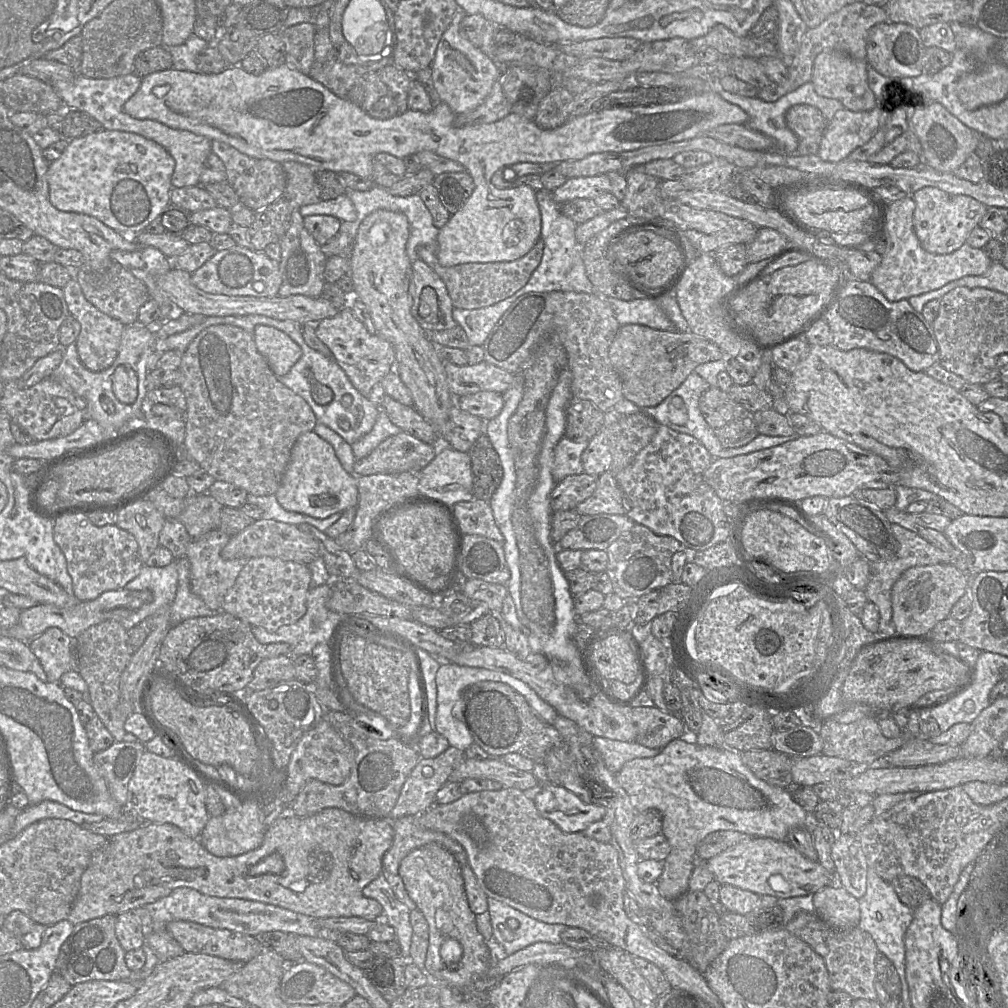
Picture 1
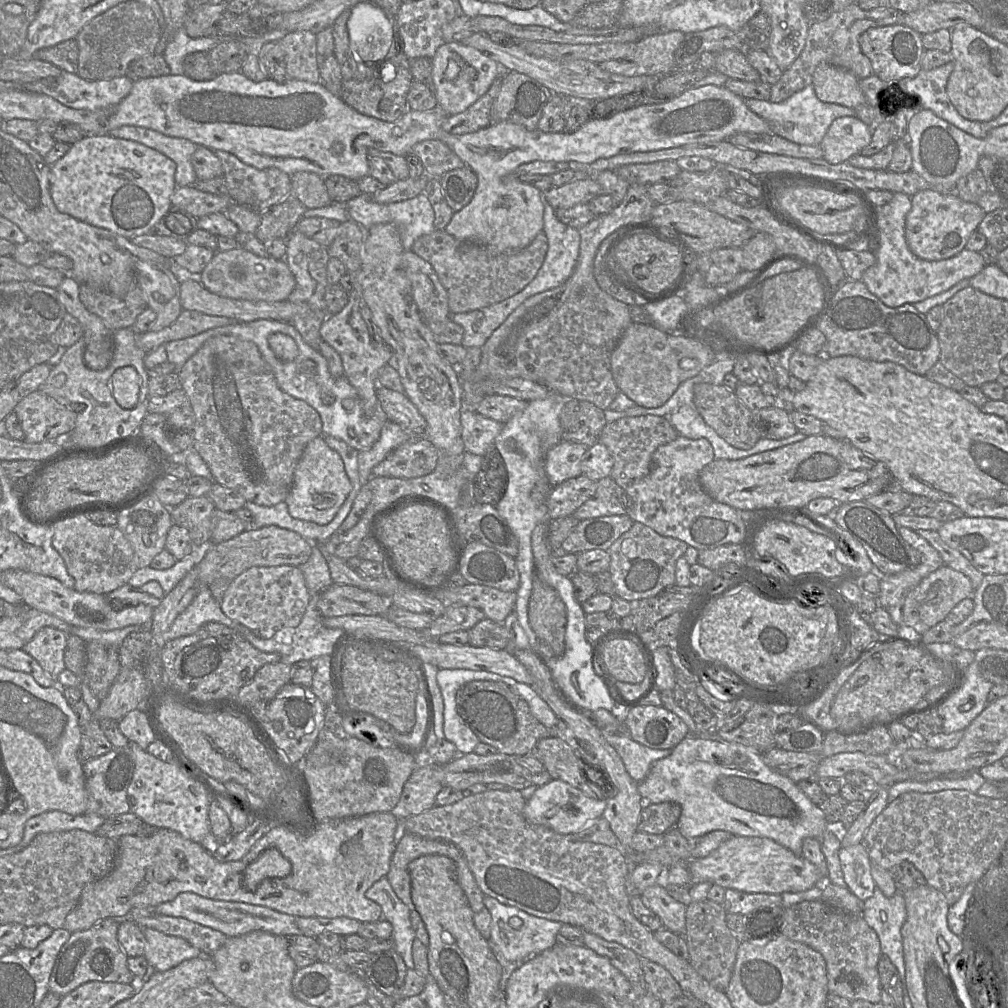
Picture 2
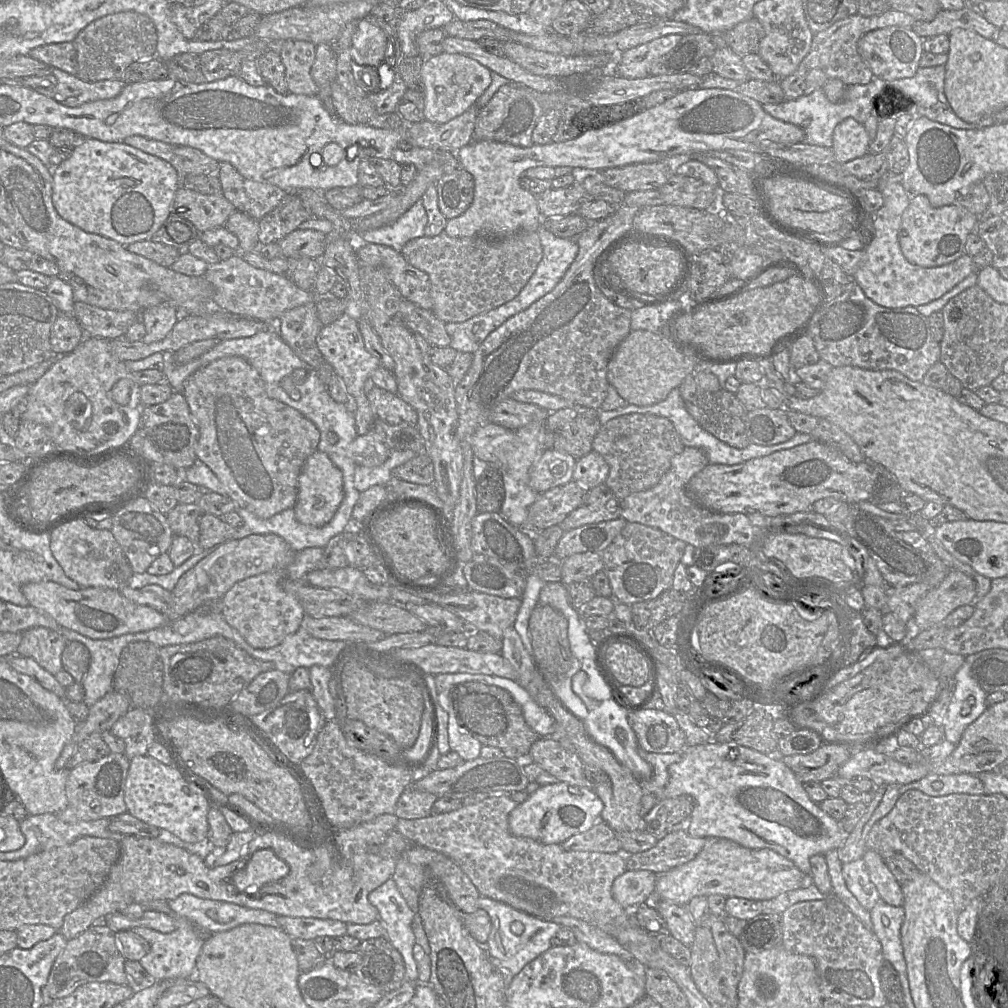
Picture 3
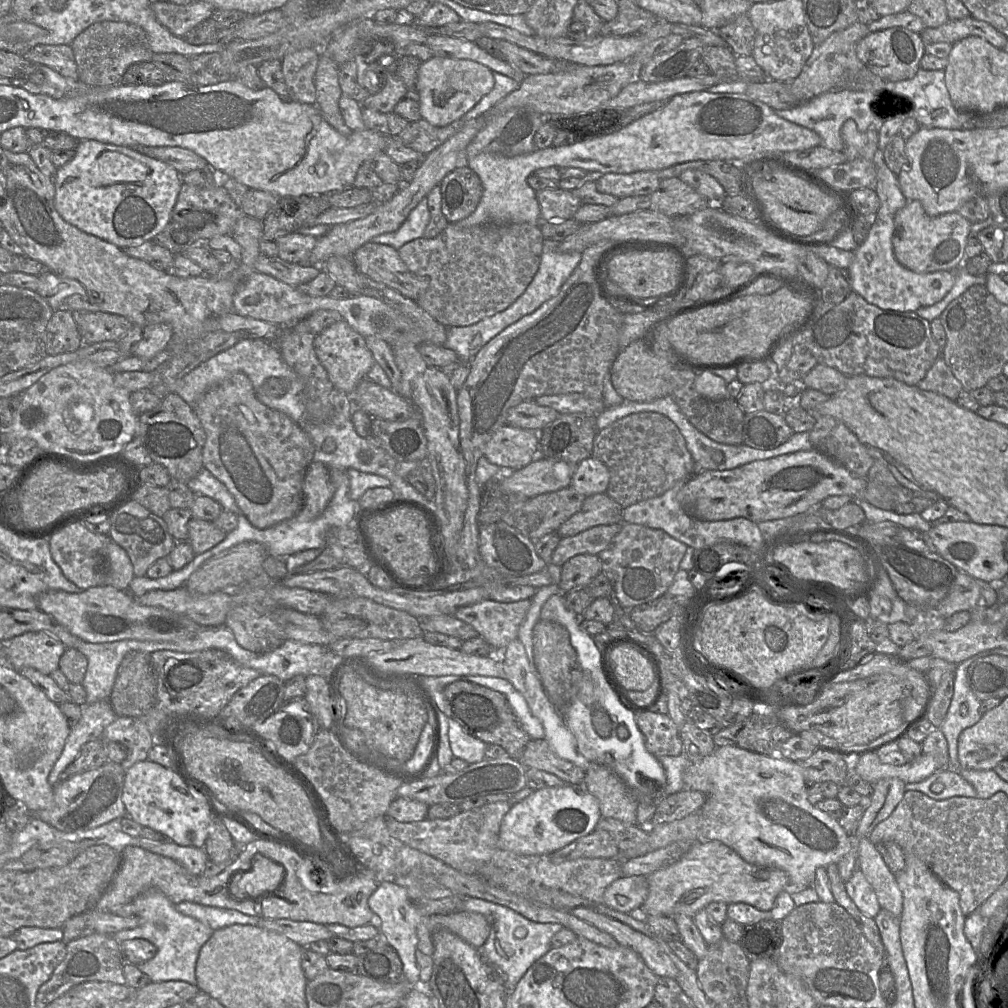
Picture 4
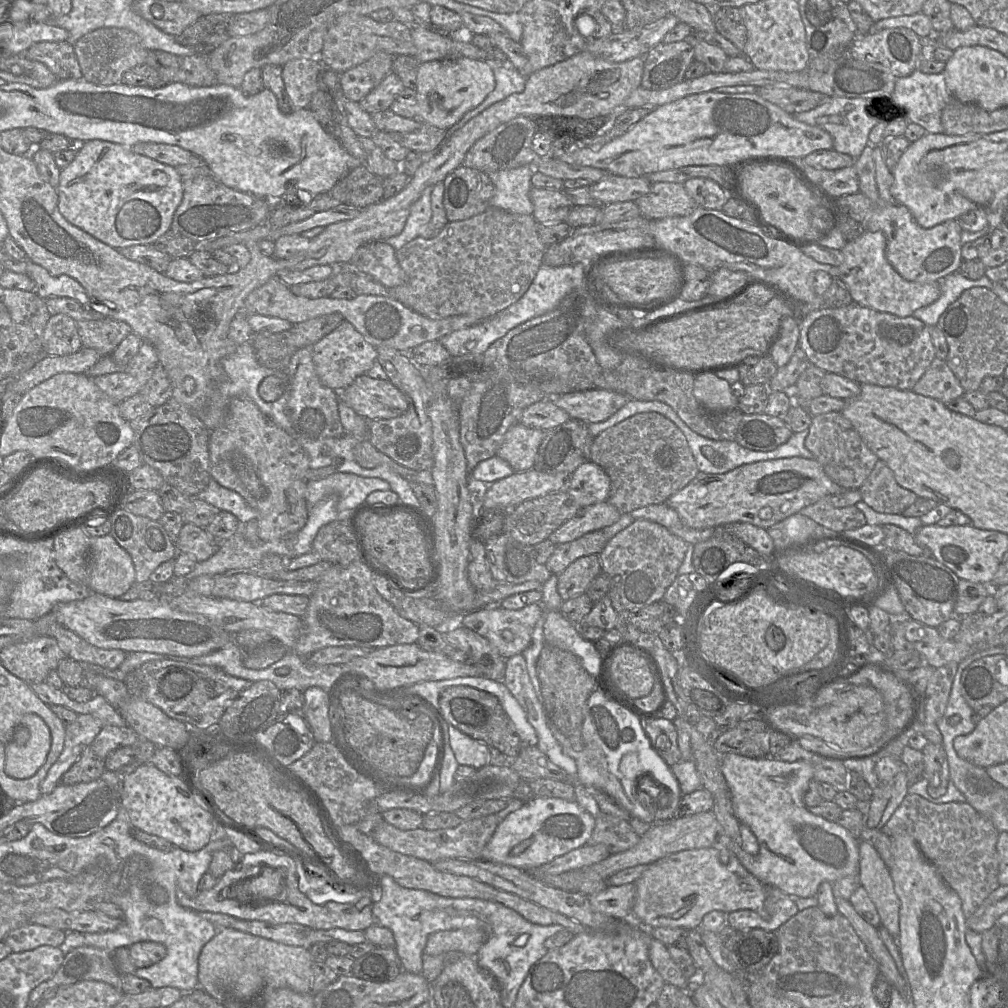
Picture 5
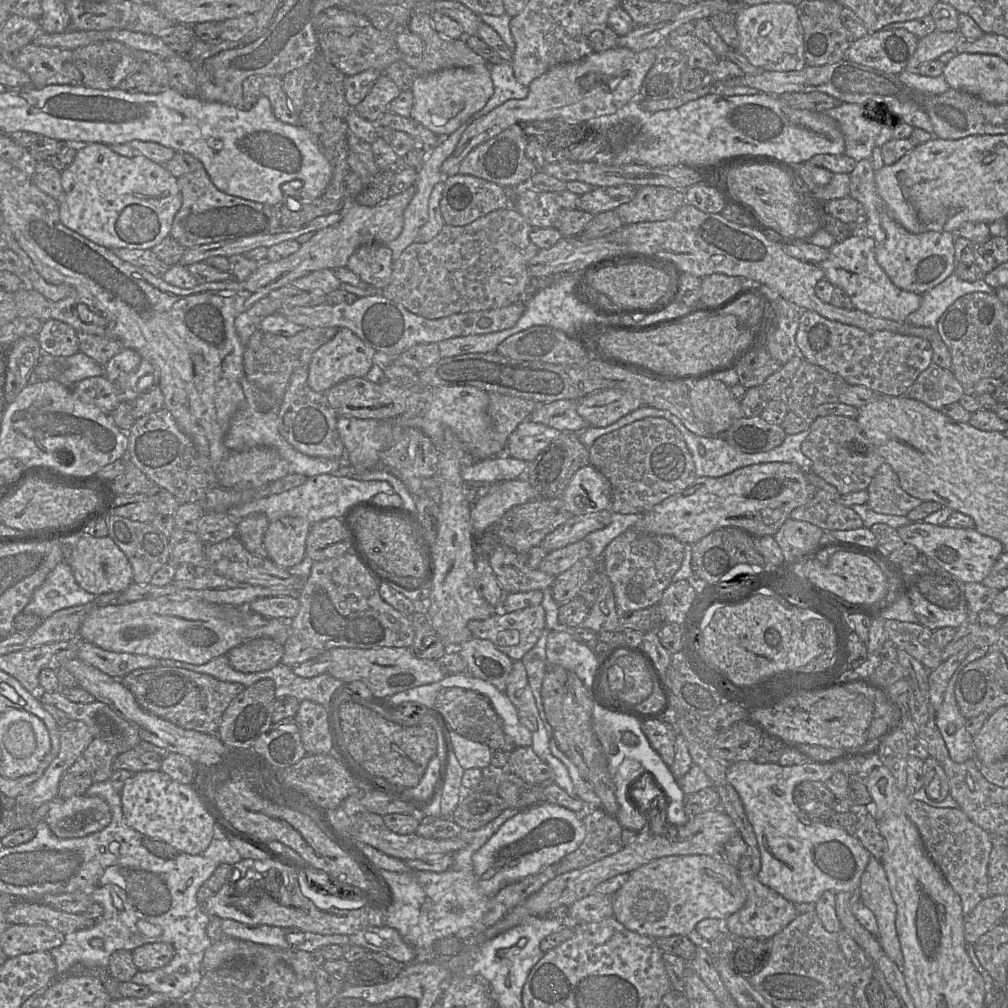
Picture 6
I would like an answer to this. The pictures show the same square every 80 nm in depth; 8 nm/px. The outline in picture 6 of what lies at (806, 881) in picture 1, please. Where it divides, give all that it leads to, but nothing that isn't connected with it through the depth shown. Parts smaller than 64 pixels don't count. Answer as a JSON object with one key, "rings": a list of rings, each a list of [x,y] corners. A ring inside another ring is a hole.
{"rings":[[[675,855],[652,860],[632,871],[627,882],[614,893],[613,917],[628,930],[653,939],[673,935],[688,936],[696,925],[707,918],[725,921],[746,902],[746,892],[738,869],[719,857],[708,855]]]}

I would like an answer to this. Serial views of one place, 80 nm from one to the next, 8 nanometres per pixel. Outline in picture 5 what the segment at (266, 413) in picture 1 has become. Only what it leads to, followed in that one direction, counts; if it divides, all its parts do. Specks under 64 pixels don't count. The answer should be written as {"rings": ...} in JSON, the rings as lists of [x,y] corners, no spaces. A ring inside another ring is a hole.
{"rings":[[[240,397],[231,400],[223,423],[209,433],[208,453],[211,478],[241,495],[258,512],[258,531],[262,541],[286,540],[305,526],[308,506],[304,475],[310,469],[309,456],[293,436],[266,418],[254,402]]]}

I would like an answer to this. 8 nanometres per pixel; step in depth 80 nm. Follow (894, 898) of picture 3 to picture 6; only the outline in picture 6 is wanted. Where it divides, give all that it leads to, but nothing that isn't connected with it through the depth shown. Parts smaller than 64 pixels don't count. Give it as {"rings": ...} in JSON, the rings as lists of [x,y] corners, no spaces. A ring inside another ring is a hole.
{"rings":[[[874,856],[861,876],[859,889],[862,902],[875,915],[883,951],[902,971],[904,959],[896,930],[897,907],[883,865]]]}

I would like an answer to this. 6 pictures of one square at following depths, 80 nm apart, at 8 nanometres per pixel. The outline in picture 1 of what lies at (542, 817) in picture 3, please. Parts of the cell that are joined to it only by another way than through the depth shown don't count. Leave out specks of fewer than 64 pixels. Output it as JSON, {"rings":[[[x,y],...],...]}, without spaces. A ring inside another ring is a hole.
{"rings":[[[548,783],[535,797],[542,816],[552,820],[566,833],[583,832],[590,824],[604,818],[607,807],[584,802],[563,786]]]}

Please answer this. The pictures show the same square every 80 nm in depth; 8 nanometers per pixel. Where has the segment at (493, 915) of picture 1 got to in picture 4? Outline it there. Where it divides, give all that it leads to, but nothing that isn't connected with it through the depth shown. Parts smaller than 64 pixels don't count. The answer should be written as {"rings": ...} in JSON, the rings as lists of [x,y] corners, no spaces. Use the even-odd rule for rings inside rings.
{"rings":[[[462,898],[461,907],[458,911],[481,913],[489,923],[489,937],[480,951],[483,957],[501,972],[505,980],[505,987],[508,993],[511,994],[528,968],[550,950],[551,937],[561,930],[563,926],[558,923],[537,923],[531,921],[508,907],[483,899]],[[518,927],[524,927],[527,930],[524,938],[518,939],[514,935]]]}

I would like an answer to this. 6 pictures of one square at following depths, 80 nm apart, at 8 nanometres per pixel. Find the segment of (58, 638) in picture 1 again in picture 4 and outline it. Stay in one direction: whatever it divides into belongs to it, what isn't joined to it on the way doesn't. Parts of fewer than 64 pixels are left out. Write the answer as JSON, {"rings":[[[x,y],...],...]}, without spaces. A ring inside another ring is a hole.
{"rings":[[[26,632],[5,642],[5,662],[18,671],[30,667],[50,675],[59,669],[65,650],[62,642],[47,632]]]}

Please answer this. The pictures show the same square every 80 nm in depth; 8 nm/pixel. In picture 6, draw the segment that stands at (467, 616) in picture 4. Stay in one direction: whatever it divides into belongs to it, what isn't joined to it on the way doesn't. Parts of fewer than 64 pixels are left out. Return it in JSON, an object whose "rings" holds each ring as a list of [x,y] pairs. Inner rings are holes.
{"rings":[[[539,604],[510,613],[496,611],[487,619],[469,621],[467,627],[472,637],[491,641],[498,650],[513,661],[517,661],[522,660],[523,656],[535,646],[544,632],[545,624],[545,611]]]}

